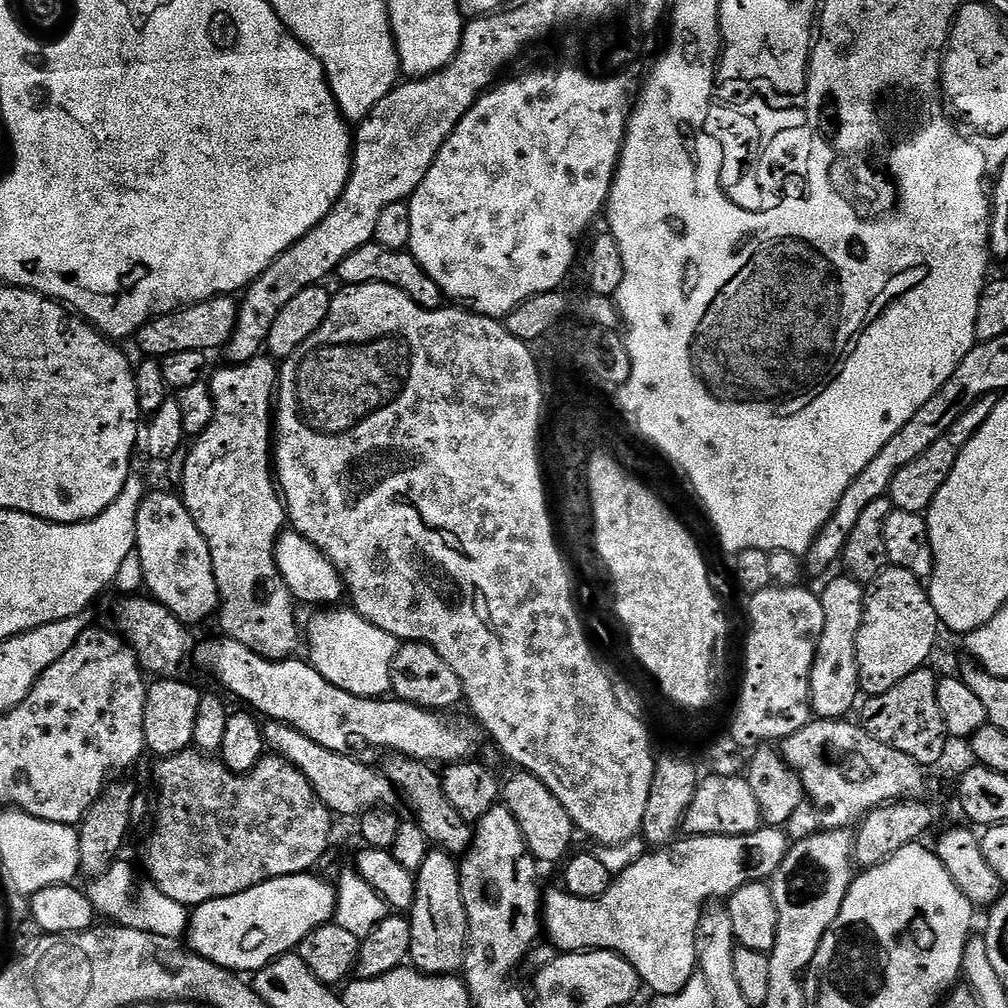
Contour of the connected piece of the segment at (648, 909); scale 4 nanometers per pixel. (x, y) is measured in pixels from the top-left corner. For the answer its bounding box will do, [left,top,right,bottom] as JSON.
[542,826,790,996]

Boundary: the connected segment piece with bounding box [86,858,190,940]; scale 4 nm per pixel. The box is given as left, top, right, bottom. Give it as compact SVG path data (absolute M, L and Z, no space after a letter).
M117 859L112 864L110 872L98 877L93 877L87 885L86 891L90 898L91 906L99 917L106 917L113 925L122 928L146 930L148 933L161 935L162 938L183 939L187 935L190 919L189 909L184 905L167 898L161 891L151 886L140 896L134 896L134 882L136 876L133 868L124 861Z

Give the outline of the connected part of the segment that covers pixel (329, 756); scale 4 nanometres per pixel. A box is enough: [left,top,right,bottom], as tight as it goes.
[263,722,398,818]

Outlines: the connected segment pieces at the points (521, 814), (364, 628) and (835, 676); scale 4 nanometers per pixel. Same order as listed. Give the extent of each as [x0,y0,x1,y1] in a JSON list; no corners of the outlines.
[[503,770,574,865],[306,606,401,700],[810,574,866,720]]

